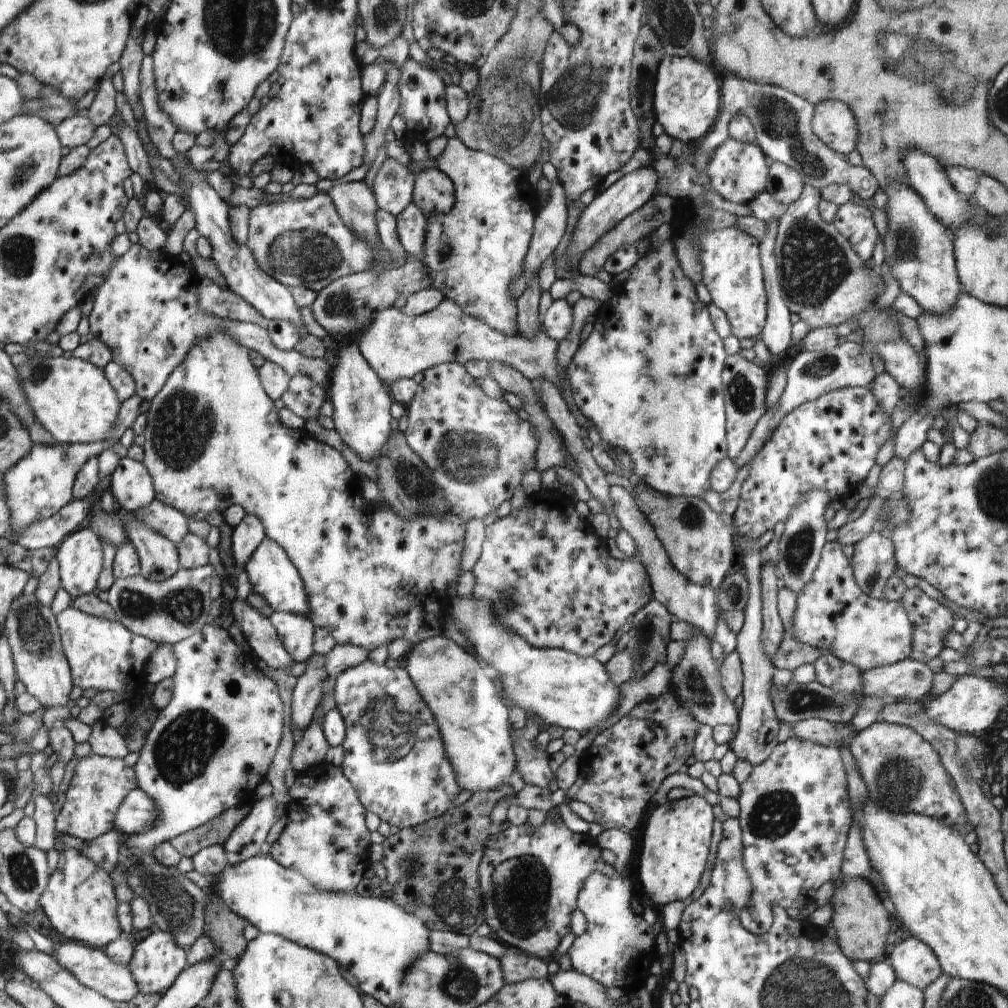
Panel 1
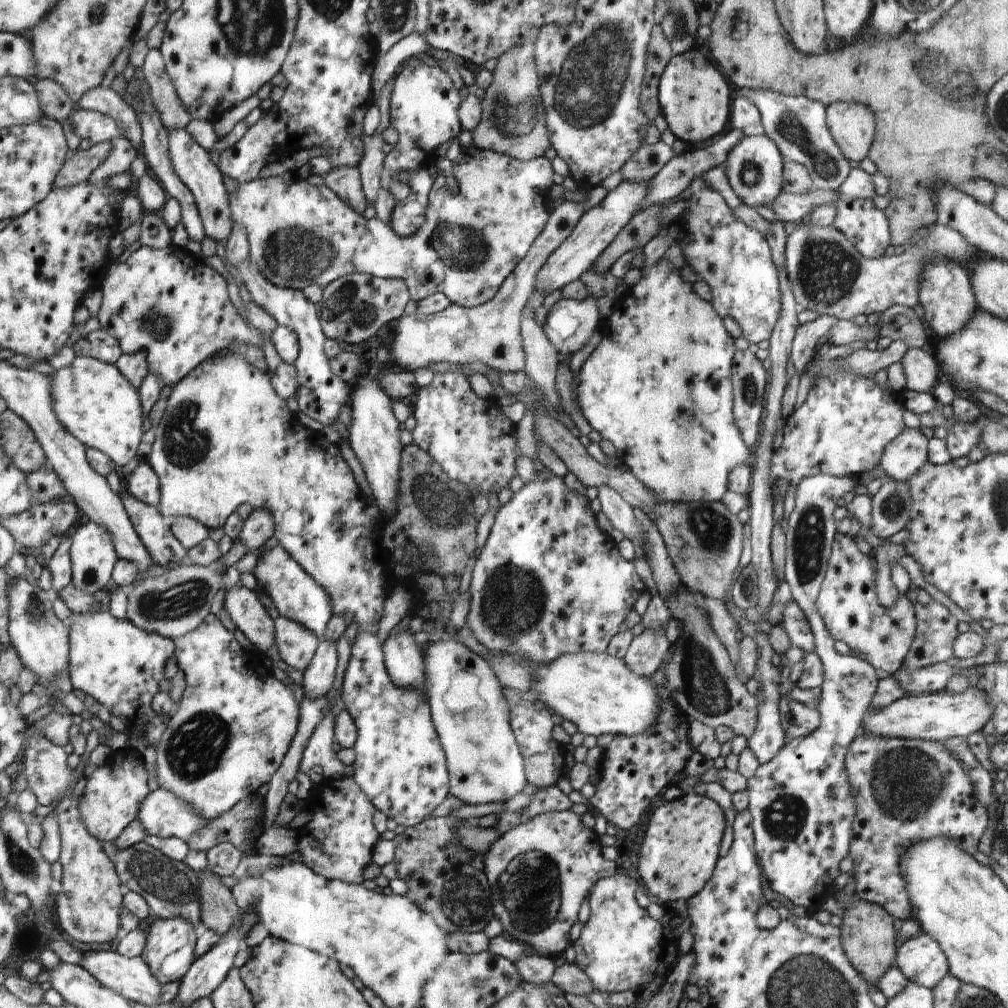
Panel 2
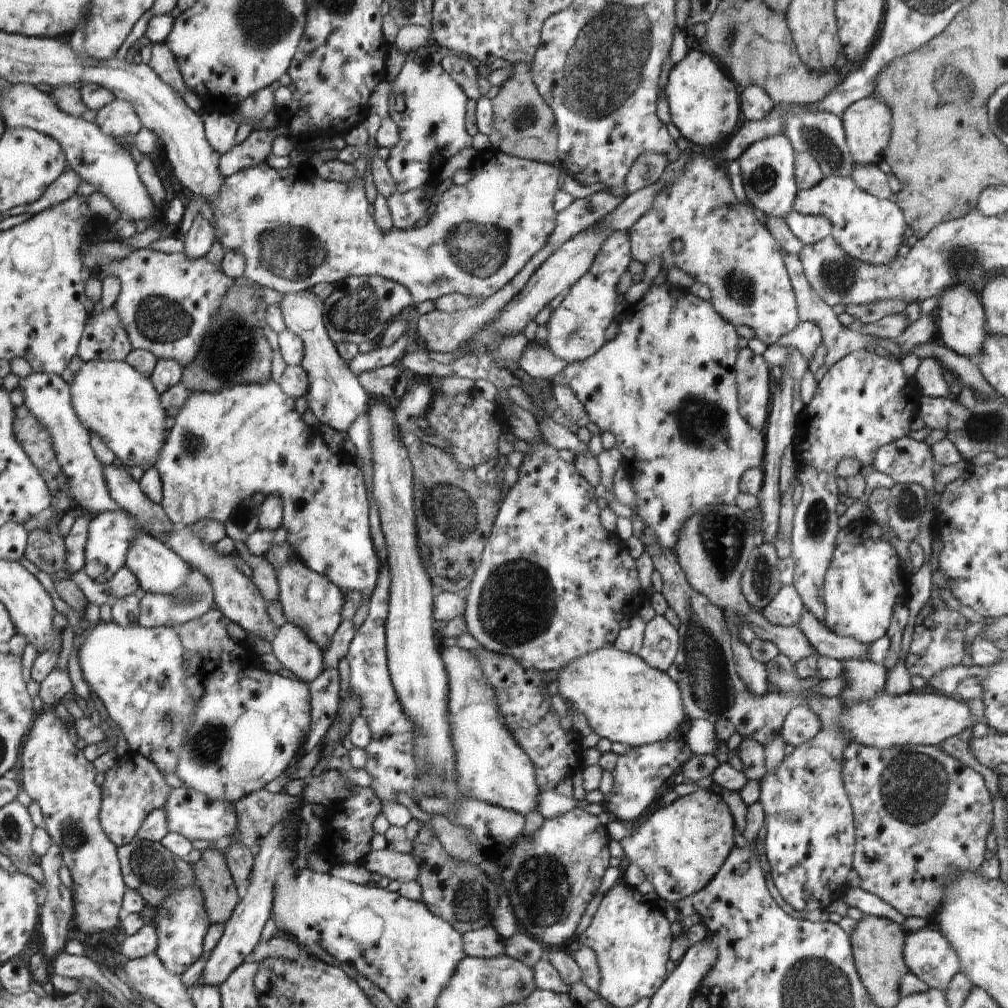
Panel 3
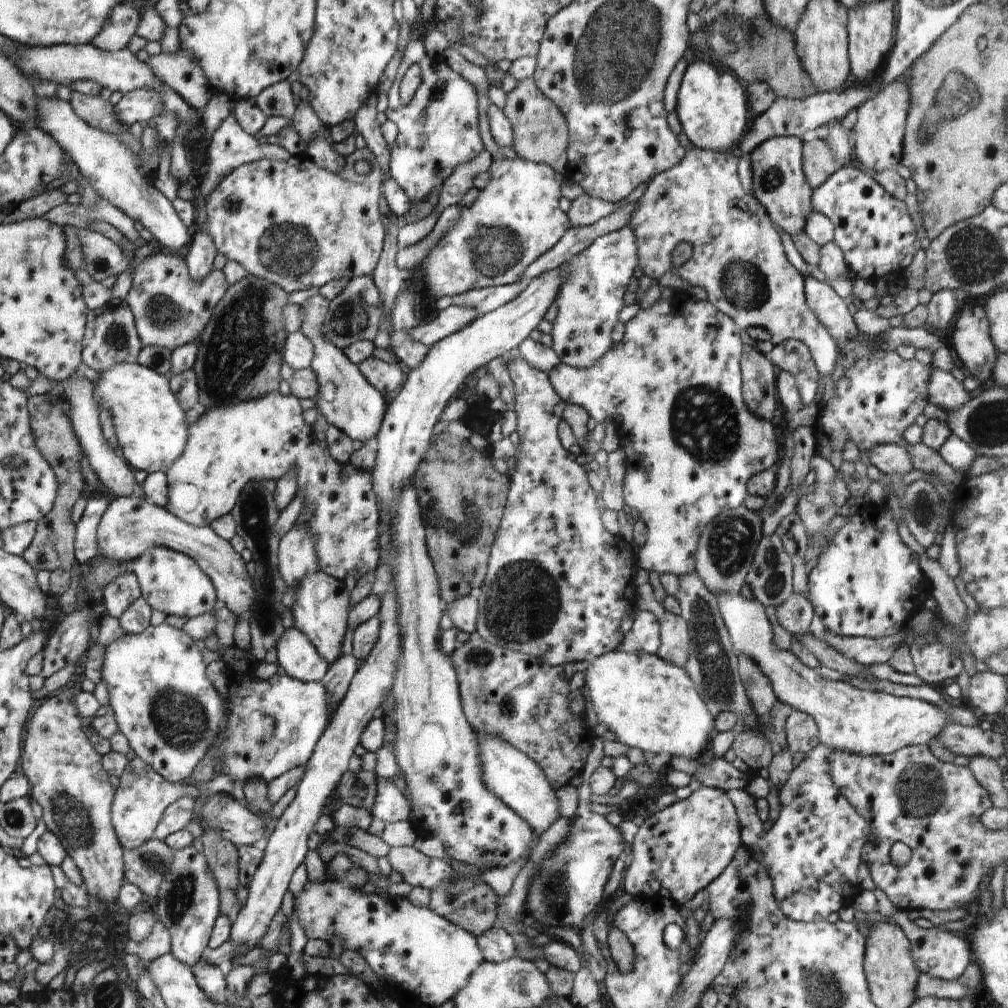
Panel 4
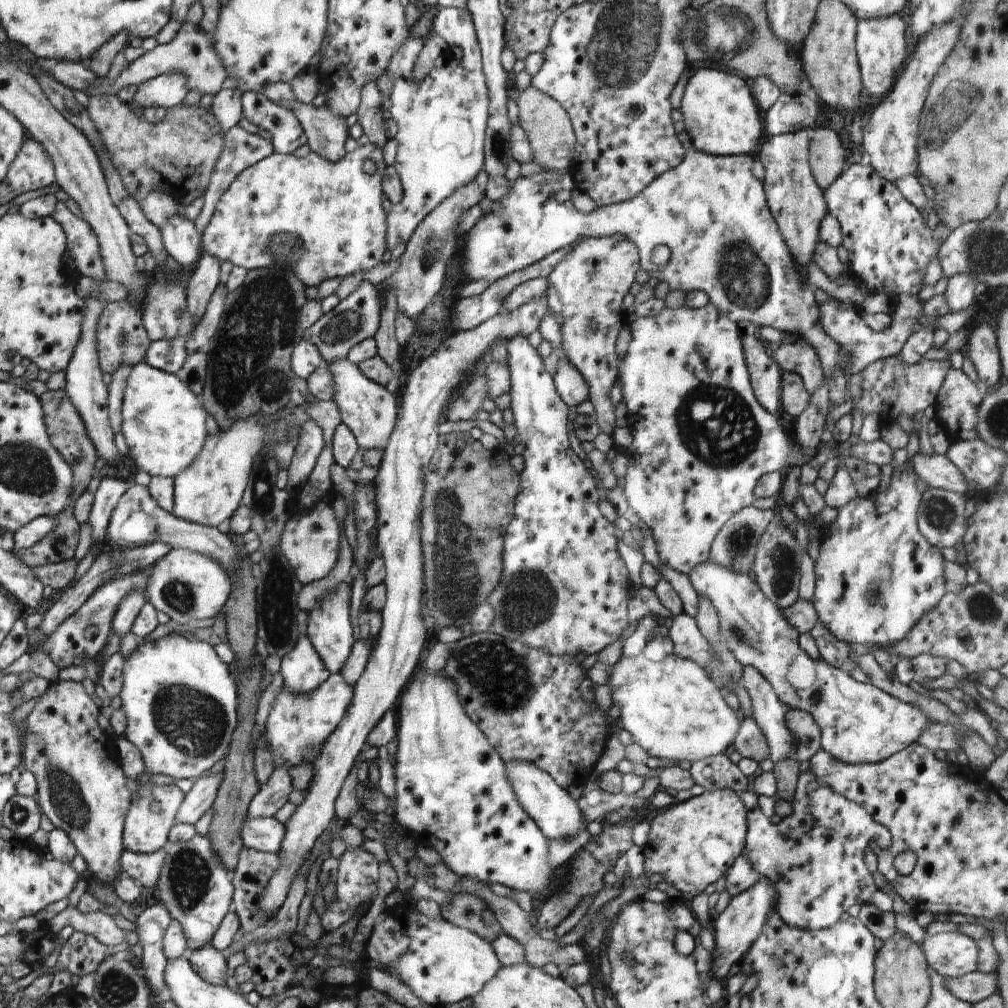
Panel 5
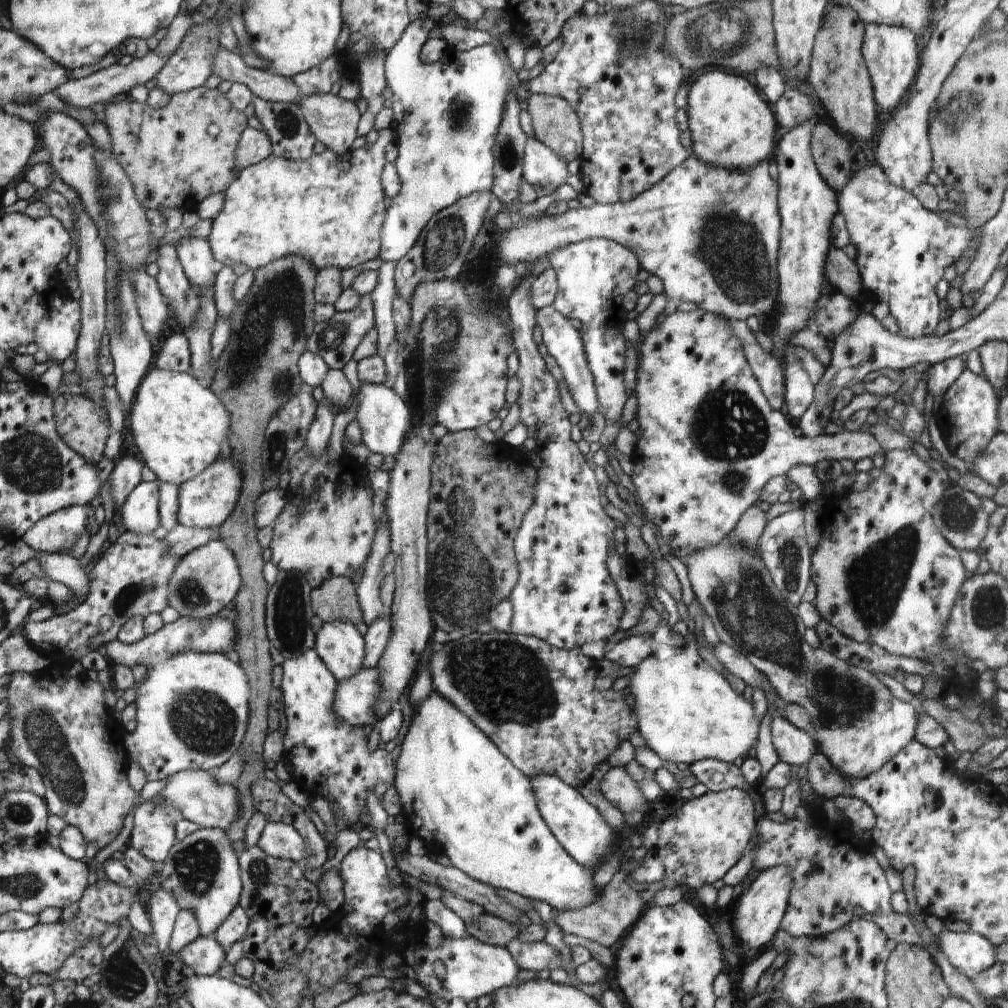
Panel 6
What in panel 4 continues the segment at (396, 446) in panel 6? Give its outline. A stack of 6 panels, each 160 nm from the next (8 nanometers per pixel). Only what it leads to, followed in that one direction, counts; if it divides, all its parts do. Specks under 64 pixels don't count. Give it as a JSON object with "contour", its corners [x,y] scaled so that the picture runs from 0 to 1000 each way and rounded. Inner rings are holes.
{"contour":[[[312,290],[300,302],[300,319],[298,329],[312,341],[312,357],[308,365],[314,371],[315,393],[312,396],[317,409],[327,422],[334,423],[349,437],[363,438],[366,435],[374,435],[379,418],[382,417],[381,395],[374,384],[369,383],[366,377],[357,369],[355,362],[349,361],[338,345],[331,343],[330,339],[323,337],[319,331],[319,319],[326,307],[326,299],[317,291]]]}

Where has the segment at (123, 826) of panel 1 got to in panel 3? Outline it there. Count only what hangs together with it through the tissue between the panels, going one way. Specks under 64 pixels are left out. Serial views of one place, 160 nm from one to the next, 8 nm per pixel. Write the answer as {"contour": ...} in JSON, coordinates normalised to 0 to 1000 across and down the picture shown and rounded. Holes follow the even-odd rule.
{"contour":[[[187,781],[170,782],[162,800],[166,810],[166,822],[169,826],[180,827],[188,835],[190,833],[216,833],[222,829],[231,829],[235,818],[235,810],[231,798],[224,794],[208,794],[203,788]]]}

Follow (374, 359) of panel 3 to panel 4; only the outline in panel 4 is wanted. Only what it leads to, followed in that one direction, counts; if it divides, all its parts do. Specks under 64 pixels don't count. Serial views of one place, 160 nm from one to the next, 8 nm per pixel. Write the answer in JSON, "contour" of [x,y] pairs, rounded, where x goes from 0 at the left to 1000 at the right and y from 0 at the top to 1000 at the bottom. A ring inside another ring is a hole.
{"contour":[[[448,303],[435,310],[432,316],[408,326],[406,335],[427,345],[440,334],[462,324],[470,315],[472,313],[468,307]]]}

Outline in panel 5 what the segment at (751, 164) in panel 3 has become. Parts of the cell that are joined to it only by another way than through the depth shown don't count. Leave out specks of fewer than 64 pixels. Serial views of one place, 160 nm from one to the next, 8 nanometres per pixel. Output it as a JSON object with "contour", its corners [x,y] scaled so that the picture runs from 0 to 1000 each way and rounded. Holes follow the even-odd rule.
{"contour":[[[800,128],[762,136],[749,157],[758,165],[760,200],[778,242],[791,262],[806,262],[808,246],[813,240],[813,220],[821,212],[821,202],[817,196],[817,188],[812,185],[804,168]]]}

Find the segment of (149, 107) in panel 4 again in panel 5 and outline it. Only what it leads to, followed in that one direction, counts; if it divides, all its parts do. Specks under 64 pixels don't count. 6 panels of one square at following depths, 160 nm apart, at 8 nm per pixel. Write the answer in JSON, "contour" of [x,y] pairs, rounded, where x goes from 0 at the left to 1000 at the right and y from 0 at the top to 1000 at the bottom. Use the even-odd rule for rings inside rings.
{"contour":[[[169,71],[155,75],[138,85],[130,102],[134,107],[145,107],[145,105],[155,105],[155,107],[172,107],[179,104],[185,97],[187,87],[185,87],[185,75],[179,71]]]}

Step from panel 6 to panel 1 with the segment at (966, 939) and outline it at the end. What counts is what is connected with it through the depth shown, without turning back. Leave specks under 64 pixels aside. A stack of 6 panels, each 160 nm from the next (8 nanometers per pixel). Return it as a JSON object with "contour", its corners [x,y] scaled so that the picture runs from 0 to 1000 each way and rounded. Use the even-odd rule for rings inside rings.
{"contour":[[[902,927],[882,940],[879,949],[889,971],[905,976],[915,983],[935,966],[927,942]]]}

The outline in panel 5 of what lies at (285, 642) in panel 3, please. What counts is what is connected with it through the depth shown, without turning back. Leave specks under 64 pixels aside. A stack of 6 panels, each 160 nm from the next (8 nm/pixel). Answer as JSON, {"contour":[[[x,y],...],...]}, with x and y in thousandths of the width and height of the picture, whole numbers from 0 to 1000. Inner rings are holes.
{"contour":[[[300,630],[298,631],[298,635],[294,637],[294,641],[290,643],[290,647],[280,653],[278,668],[282,673],[282,683],[284,683],[286,687],[290,687],[290,688],[313,687],[317,681],[326,675],[328,669],[322,661],[321,655],[315,650],[309,635]]]}

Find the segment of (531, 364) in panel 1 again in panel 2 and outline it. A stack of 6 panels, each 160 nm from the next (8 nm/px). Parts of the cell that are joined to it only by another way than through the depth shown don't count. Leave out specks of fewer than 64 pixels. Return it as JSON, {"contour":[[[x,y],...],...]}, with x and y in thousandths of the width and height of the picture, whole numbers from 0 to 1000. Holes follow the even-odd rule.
{"contour":[[[591,184],[583,188],[581,201],[556,199],[546,211],[539,230],[532,235],[522,254],[514,260],[508,272],[500,278],[493,292],[480,303],[465,307],[446,302],[440,308],[427,313],[400,312],[393,319],[392,330],[385,344],[385,359],[410,369],[427,362],[448,360],[468,362],[479,359],[486,366],[498,370],[517,370],[521,367],[520,336],[517,332],[517,312],[524,295],[530,290],[533,272],[541,264],[549,250],[565,234],[572,218],[588,204],[595,202],[602,193],[601,187]]]}

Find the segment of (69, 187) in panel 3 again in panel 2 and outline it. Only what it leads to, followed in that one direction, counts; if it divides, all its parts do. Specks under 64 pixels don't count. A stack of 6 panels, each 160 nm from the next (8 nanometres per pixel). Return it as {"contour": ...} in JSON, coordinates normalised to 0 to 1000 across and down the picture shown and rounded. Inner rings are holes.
{"contour":[[[105,140],[95,142],[87,149],[73,148],[70,156],[56,174],[53,185],[62,187],[86,180],[89,172],[105,159],[110,147],[110,141]]]}

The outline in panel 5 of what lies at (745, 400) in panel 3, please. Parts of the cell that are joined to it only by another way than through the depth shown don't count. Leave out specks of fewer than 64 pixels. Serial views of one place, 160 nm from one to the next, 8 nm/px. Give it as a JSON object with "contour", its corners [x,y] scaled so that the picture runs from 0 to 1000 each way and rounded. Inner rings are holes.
{"contour":[[[751,331],[736,332],[736,341],[748,393],[758,407],[769,412],[775,400],[777,368],[769,357],[760,351],[758,339]]]}

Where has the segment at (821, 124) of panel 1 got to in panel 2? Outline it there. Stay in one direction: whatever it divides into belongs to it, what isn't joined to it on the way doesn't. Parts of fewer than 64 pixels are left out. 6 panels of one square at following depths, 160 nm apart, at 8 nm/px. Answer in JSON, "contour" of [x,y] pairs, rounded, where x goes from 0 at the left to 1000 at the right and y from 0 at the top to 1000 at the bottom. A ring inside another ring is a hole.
{"contour":[[[832,100],[819,104],[819,121],[835,153],[847,164],[860,155],[868,132],[868,117],[855,102]]]}

